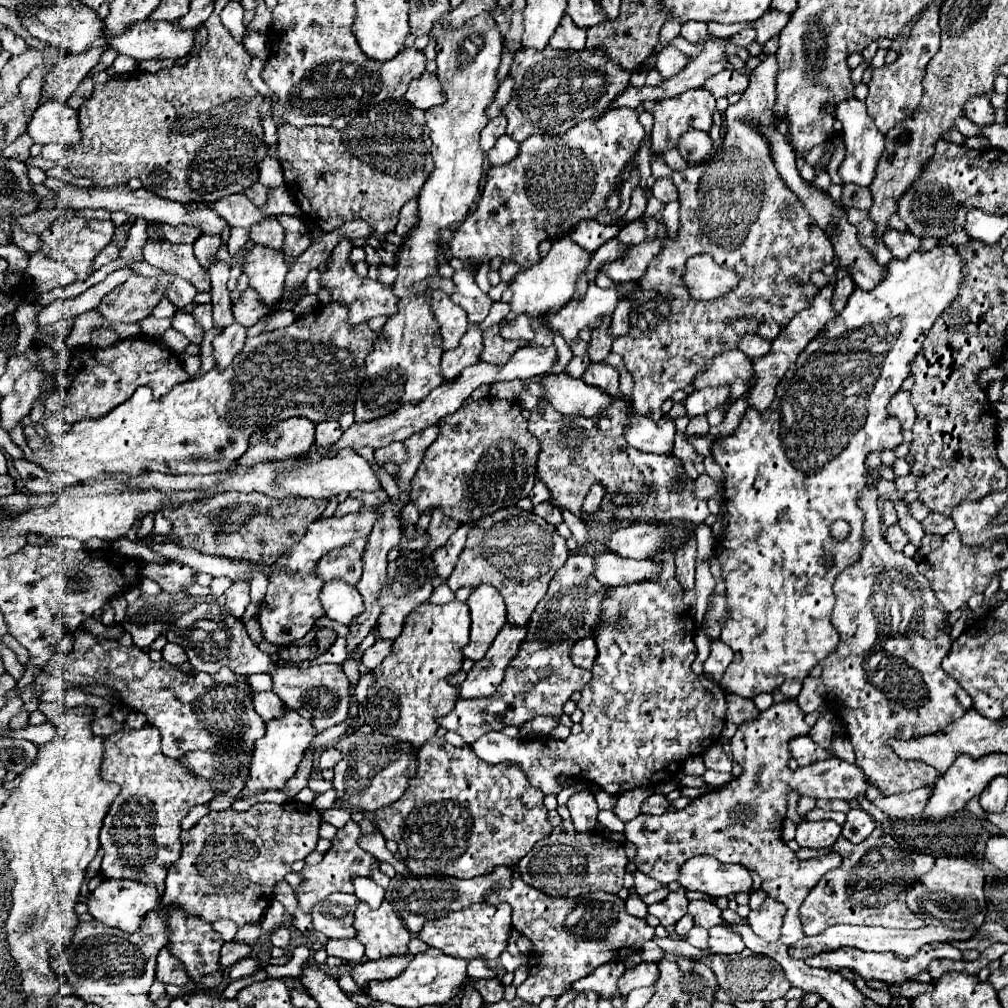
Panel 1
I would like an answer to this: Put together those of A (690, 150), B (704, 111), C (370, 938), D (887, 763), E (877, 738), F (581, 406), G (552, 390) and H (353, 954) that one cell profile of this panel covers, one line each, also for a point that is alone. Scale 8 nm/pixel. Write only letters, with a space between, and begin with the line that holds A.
A
B
C
D E
F G
H

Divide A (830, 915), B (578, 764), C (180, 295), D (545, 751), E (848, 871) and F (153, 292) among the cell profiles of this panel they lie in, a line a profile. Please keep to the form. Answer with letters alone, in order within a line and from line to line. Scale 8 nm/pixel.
A E
B D
C
F

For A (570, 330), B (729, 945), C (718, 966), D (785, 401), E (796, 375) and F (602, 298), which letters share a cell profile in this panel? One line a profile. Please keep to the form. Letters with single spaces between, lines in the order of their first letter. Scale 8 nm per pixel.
A F
B
C
D E

